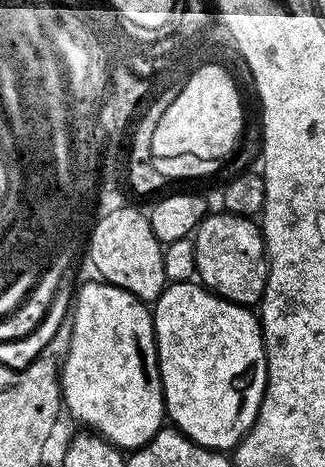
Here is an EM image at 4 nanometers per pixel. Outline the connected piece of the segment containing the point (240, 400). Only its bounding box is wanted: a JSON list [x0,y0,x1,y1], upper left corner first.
[151,280,268,451]

